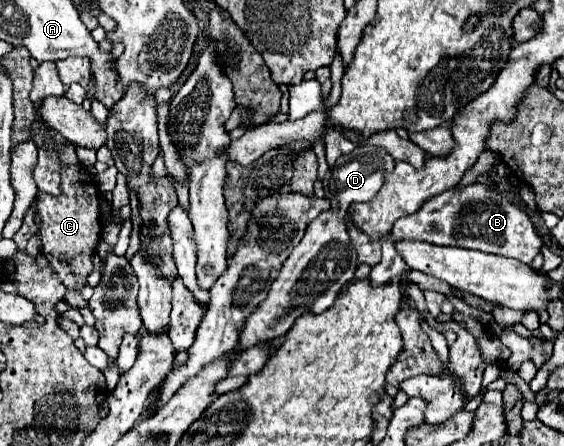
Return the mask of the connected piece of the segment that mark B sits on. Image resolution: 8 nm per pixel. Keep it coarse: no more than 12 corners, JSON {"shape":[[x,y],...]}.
{"shape":[[486,181],[452,187],[400,217],[368,281],[407,268],[396,239],[478,249],[526,265],[528,213]]}

